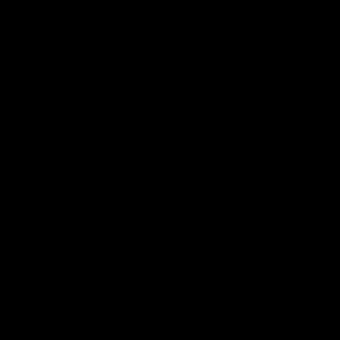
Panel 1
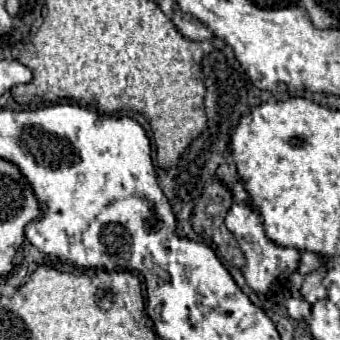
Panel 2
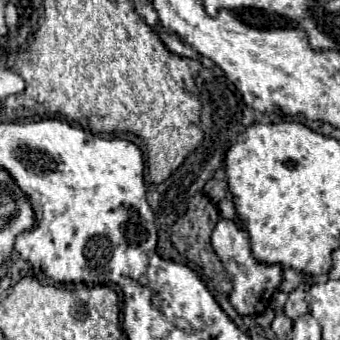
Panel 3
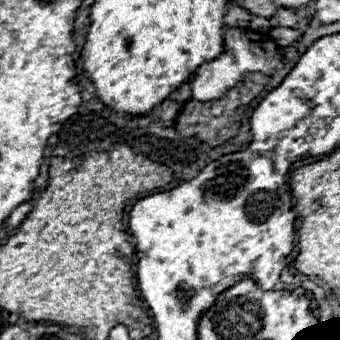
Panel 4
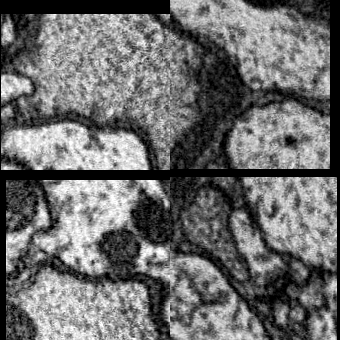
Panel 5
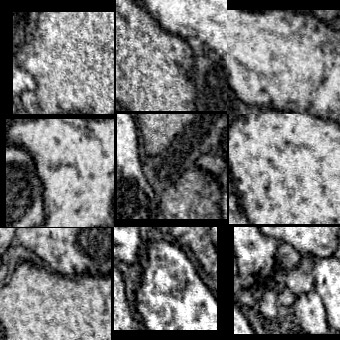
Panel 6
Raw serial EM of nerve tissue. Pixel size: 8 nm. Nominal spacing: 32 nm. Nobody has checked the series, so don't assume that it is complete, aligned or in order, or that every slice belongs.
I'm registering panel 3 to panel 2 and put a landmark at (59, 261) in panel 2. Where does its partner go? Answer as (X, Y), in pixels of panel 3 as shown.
(43, 273)

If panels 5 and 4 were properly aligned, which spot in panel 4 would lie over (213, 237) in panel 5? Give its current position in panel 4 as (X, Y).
(228, 112)

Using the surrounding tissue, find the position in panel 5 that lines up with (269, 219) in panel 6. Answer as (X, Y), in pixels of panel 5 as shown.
(280, 231)

